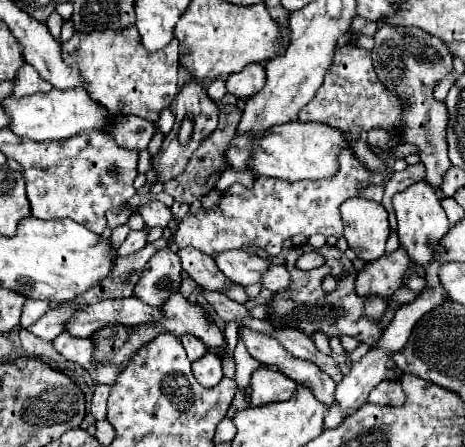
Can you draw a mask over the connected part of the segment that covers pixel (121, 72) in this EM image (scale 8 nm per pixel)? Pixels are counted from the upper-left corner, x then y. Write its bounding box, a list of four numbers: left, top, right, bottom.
[61,26,179,124]

